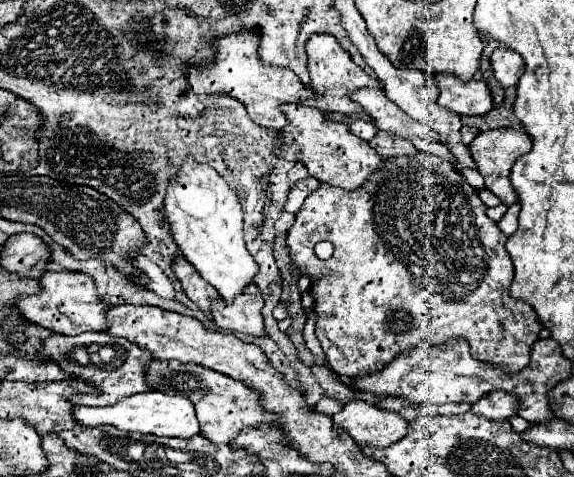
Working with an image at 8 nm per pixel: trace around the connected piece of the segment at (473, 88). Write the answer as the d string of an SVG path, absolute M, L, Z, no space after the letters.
M431 74L433 82L439 86L439 104L451 112L479 116L493 108L493 98L483 80L469 80L463 84L453 74Z

